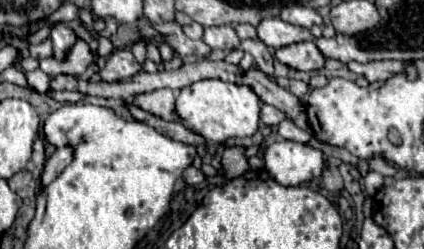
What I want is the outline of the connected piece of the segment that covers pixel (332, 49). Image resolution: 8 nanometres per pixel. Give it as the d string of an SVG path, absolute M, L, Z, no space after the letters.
M319 38L315 44L323 52L325 58L339 60L339 42L337 42L337 38L329 38L329 40L327 38Z

